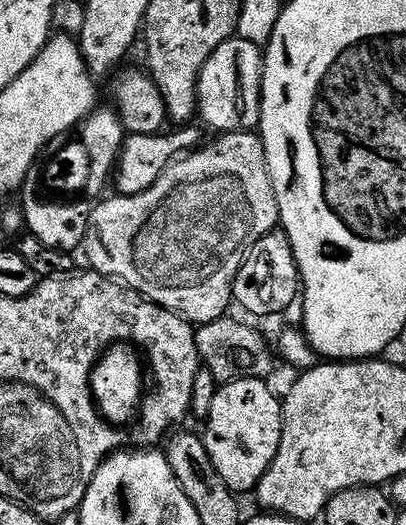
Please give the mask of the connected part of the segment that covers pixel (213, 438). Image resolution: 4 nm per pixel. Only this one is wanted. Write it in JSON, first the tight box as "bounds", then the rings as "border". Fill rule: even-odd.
{"bounds":[203,378,281,492],"border":[[[240,378],[220,383],[211,400],[209,416],[203,422],[203,441],[215,472],[234,492],[252,491],[279,448],[281,398],[273,394],[274,387],[262,379]]]}

